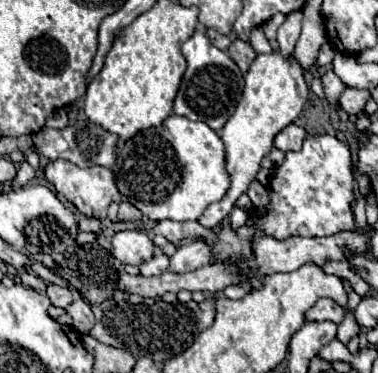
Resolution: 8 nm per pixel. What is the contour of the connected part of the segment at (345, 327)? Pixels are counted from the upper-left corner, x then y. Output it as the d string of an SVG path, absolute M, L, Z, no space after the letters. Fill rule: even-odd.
M348 311L346 319L338 325L338 341L340 341L340 343L344 343L344 345L348 345L348 343L350 343L350 339L352 339L358 331L360 331L360 327L358 327L356 319L352 317L352 311Z

